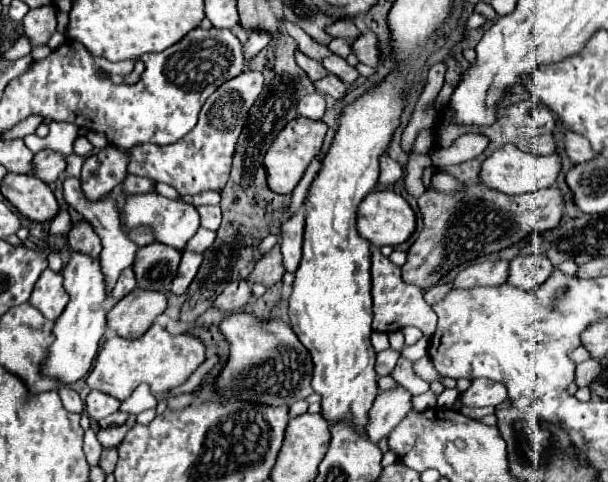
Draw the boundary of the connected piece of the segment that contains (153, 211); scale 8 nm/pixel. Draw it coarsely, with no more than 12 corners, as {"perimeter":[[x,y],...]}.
{"perimeter":[[158,193],[126,199],[128,229],[148,225],[160,243],[184,249],[198,231],[194,205]]}

